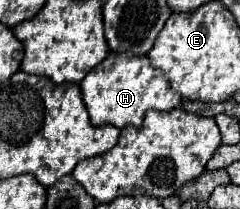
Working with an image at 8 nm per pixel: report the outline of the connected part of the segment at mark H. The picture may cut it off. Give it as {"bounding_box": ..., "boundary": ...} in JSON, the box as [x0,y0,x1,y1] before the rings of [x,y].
{"bounding_box":[81,53,181,129],"boundary":[[[109,53],[107,59],[91,69],[81,81],[81,93],[93,125],[109,123],[119,129],[127,125],[139,129],[143,123],[143,115],[149,109],[169,111],[181,105],[181,95],[171,91],[161,69],[153,69],[149,57],[137,57],[133,53]]]}

